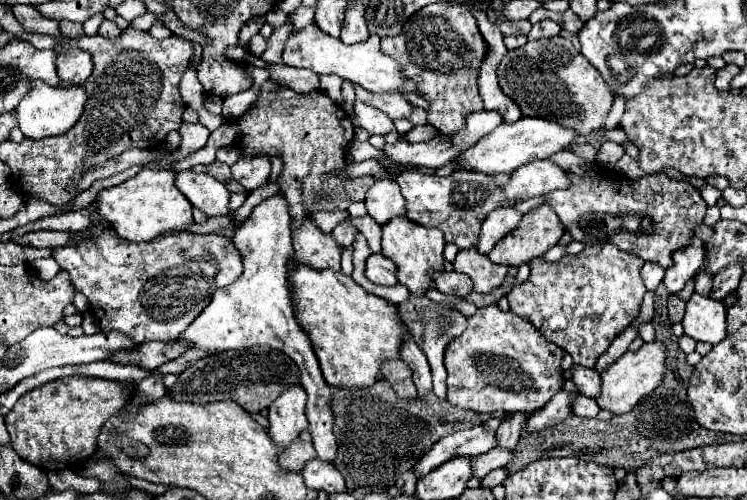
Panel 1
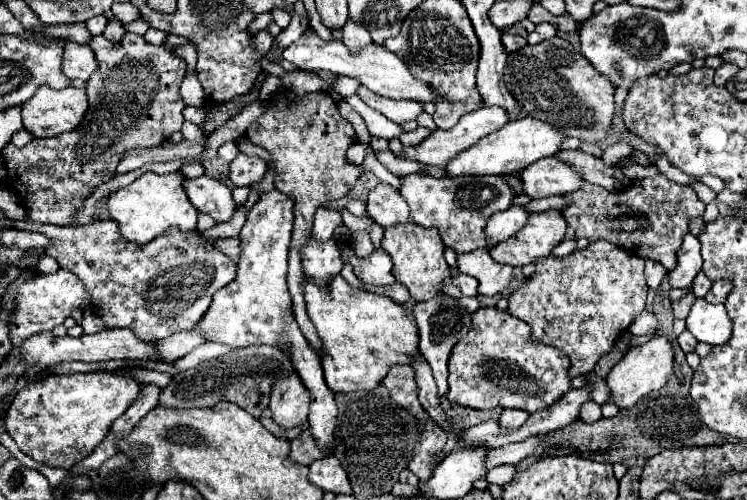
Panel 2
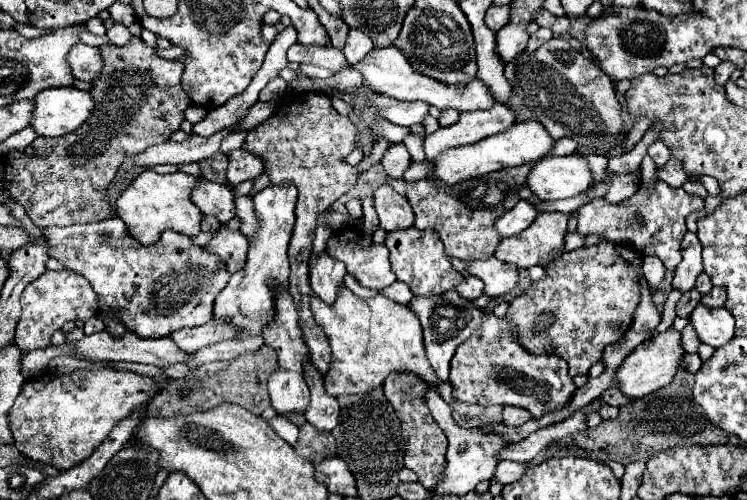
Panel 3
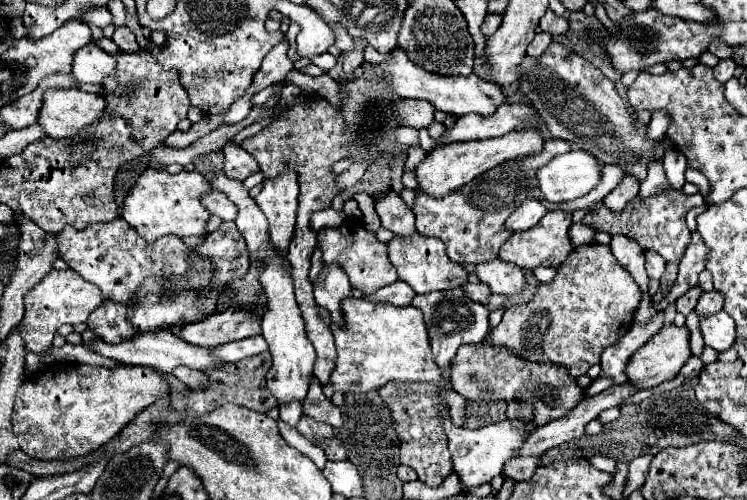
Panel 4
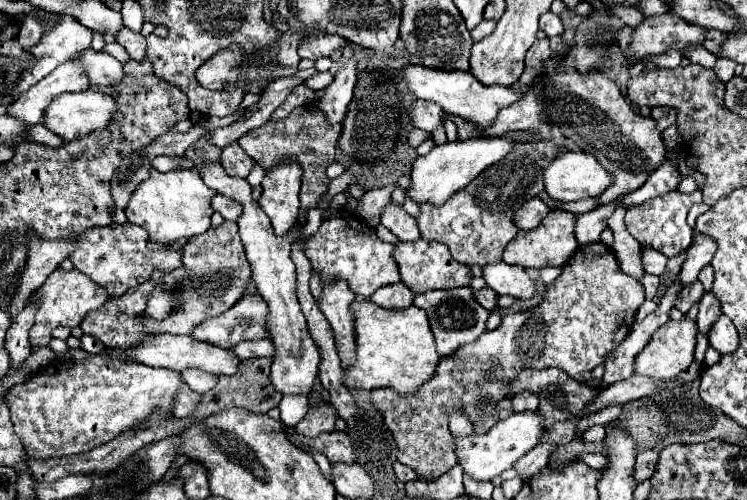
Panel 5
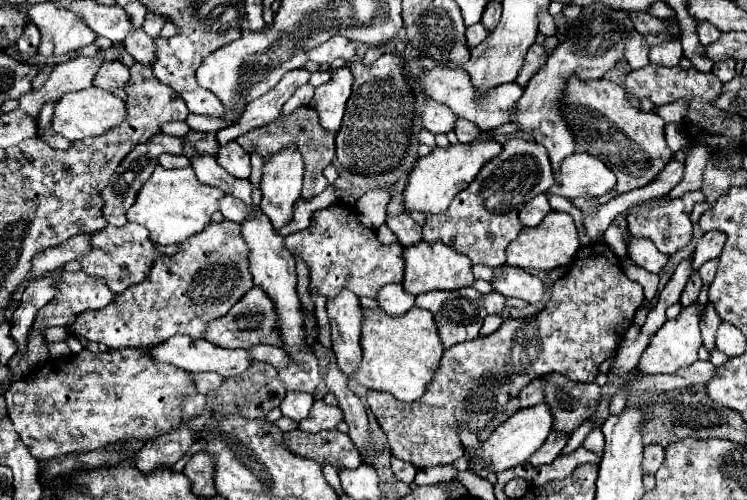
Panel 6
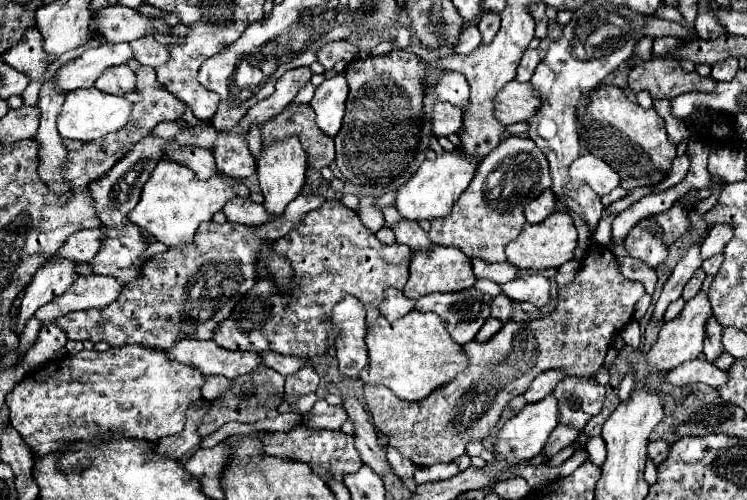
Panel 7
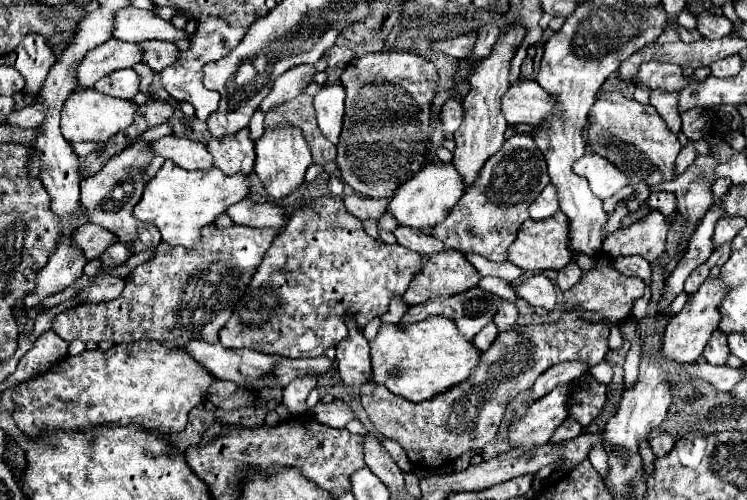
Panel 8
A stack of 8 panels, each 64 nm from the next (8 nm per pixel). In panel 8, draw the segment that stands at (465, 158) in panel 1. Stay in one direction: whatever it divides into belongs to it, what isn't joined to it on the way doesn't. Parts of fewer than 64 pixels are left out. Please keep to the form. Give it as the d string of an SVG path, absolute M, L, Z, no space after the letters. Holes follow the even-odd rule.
M434 162L422 166L422 170L416 172L410 182L404 182L398 188L398 192L390 200L388 212L394 214L398 224L422 230L426 226L440 224L462 194L464 194L464 178L458 174L456 166L452 162Z

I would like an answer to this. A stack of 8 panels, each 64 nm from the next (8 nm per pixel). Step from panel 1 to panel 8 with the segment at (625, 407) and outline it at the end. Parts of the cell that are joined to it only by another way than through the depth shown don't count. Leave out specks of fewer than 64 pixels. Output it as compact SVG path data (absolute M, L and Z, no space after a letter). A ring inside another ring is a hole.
M706 280L698 292L690 294L688 302L686 302L686 308L676 314L664 334L662 334L662 346L660 346L660 356L670 360L670 362L678 362L678 364L684 364L684 362L696 362L704 350L704 346L708 344L708 338L712 334L712 330L718 328L718 320L720 320L720 314L718 314L718 306L722 302L722 298L726 296L728 288L718 280Z

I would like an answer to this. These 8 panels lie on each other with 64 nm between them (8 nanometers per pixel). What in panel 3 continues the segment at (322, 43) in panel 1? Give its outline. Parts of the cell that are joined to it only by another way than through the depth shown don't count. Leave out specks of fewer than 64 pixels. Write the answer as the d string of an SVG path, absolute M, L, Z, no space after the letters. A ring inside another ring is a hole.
M294 44L288 48L288 62L298 62L298 64L314 64L320 68L328 68L332 72L348 68L346 56L340 48L334 46L304 46L304 44ZM394 46L388 48L372 48L360 62L352 64L350 68L356 68L362 72L366 84L370 90L380 92L384 96L396 98L396 100L422 100L426 104L432 104L440 110L444 108L456 108L460 112L470 112L470 110L486 110L494 104L490 92L484 88L484 84L480 84L480 80L474 80L472 84L468 84L464 88L464 92L458 92L458 88L450 88L446 84L438 84L432 78L424 78L418 72L414 72L414 68L408 64L408 60L402 56L400 50L396 50Z

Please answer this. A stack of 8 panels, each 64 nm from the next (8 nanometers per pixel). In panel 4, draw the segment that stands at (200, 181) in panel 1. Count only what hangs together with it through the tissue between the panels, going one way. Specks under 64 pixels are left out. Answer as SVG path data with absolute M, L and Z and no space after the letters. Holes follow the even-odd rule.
M210 188L202 198L200 202L204 204L204 208L210 212L210 214L216 214L220 216L224 222L232 222L236 220L236 214L238 214L238 208L228 200L228 196L216 188Z

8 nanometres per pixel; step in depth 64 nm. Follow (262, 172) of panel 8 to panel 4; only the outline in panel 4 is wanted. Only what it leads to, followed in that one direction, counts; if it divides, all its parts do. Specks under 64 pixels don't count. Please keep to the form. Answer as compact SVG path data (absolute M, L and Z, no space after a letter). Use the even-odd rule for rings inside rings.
M288 172L284 176L278 176L276 180L266 180L254 200L268 218L268 236L272 246L286 258L286 248L294 236L298 208L296 174Z

